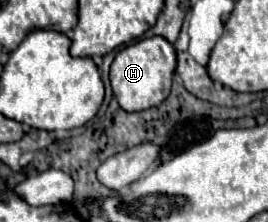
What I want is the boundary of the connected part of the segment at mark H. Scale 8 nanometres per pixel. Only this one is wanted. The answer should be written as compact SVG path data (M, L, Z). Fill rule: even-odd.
M159 36L137 40L131 46L119 50L111 64L111 74L109 74L113 94L119 106L125 112L141 112L159 106L169 96L175 66L177 66L177 54L173 44L169 44L165 38Z

